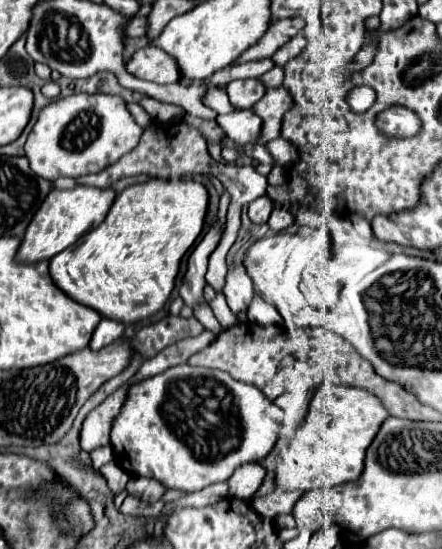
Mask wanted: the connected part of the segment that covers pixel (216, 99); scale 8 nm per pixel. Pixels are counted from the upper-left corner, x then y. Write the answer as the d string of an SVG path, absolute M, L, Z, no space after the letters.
M220 87L208 91L208 93L202 97L202 103L204 103L206 107L210 107L212 111L216 111L218 115L220 115L220 113L230 113L230 111L234 111L234 107L230 107L230 103L228 103L226 91L220 89Z

